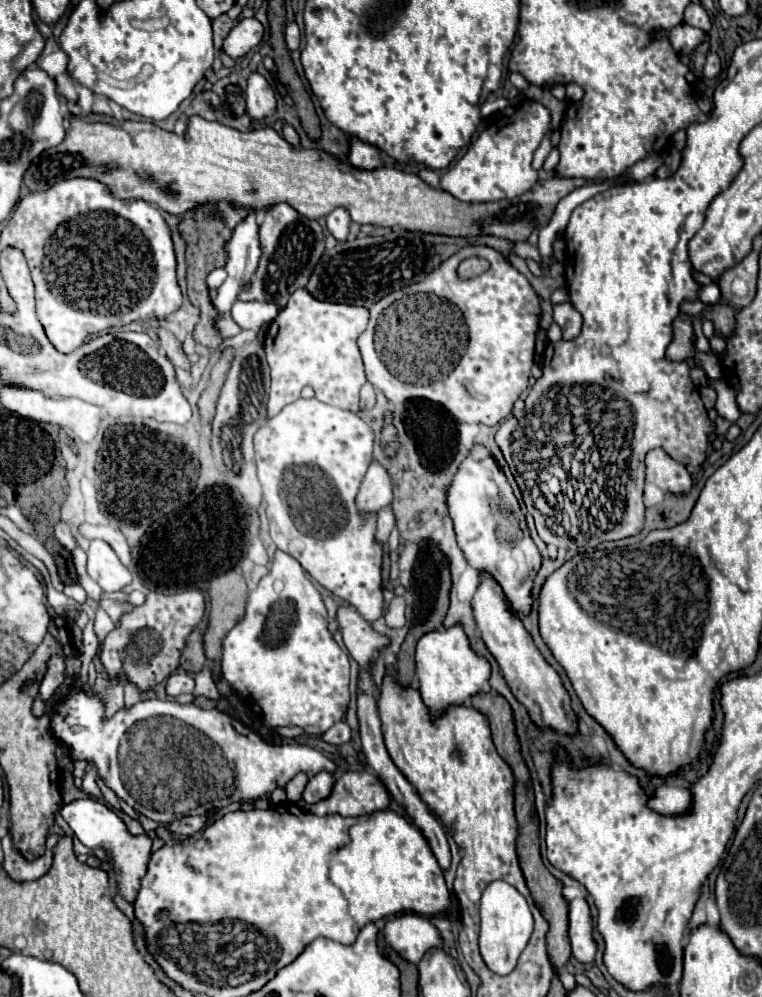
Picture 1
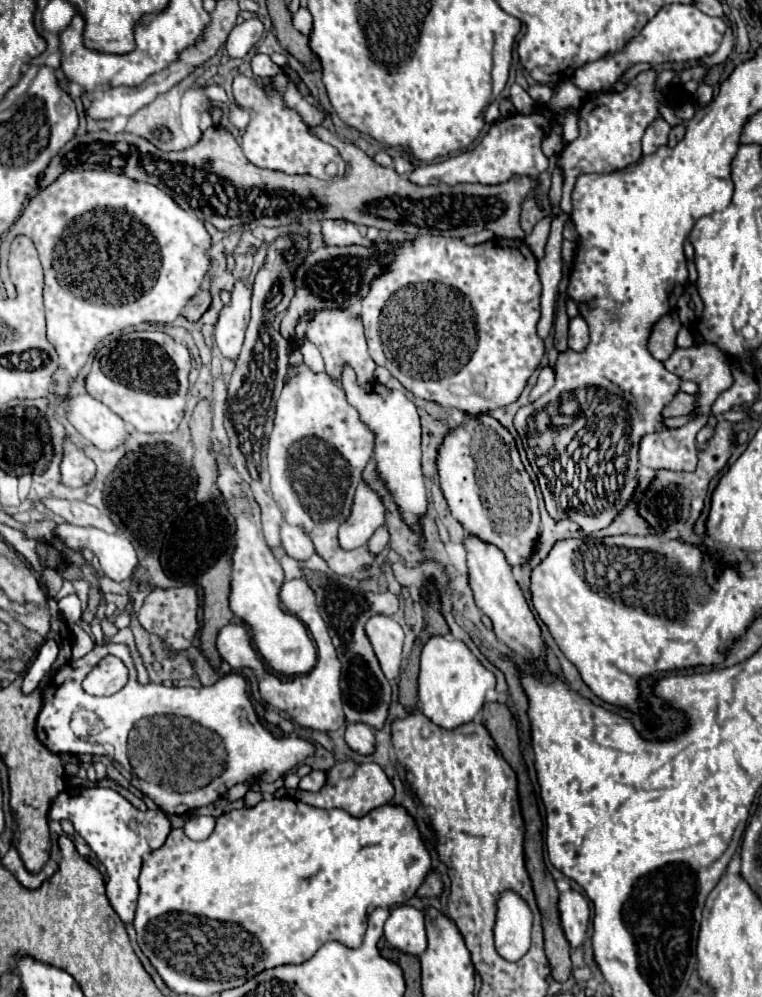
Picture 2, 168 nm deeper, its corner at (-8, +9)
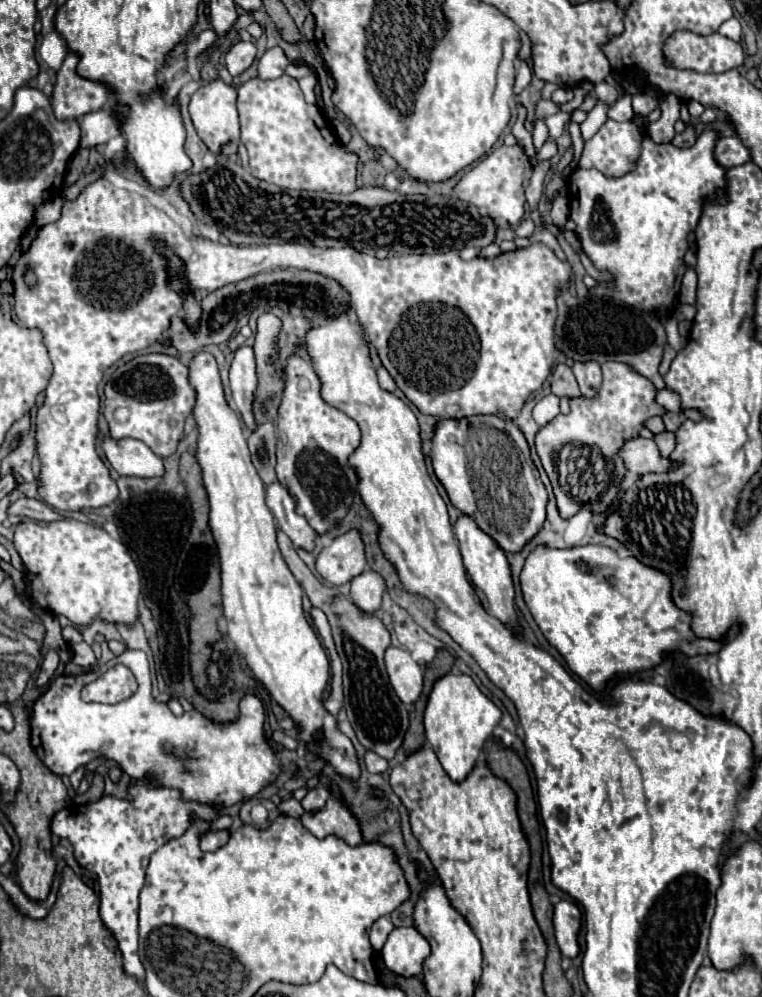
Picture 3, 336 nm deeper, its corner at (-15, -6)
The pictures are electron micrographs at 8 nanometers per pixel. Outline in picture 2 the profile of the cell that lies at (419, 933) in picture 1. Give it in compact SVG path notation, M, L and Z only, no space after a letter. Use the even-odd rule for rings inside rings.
M408 905L394 907L384 925L384 937L392 947L404 953L422 955L426 949L424 913Z

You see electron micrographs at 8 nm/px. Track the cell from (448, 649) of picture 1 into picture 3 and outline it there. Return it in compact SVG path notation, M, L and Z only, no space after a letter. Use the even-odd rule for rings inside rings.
M447 674L435 682L425 708L425 736L451 780L463 782L467 778L499 720L501 710L475 686L471 676Z

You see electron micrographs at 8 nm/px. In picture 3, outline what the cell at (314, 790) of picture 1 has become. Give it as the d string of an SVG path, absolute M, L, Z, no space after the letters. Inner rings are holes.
M317 786L317 788L311 788L311 790L307 792L307 796L301 800L301 806L305 808L305 812L315 812L315 810L323 808L323 804L327 802L327 798L329 798L327 788Z

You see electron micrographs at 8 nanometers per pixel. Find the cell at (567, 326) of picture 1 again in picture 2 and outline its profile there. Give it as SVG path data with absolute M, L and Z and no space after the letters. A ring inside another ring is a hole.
M578 315L574 319L570 319L570 331L568 331L568 347L570 349L584 349L584 345L588 345L588 325L586 321Z

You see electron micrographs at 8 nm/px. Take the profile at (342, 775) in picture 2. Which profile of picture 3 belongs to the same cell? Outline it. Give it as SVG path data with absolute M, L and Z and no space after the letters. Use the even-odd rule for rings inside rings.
M331 796L321 810L305 812L301 816L301 822L317 838L327 838L333 834L345 840L349 846L359 846L363 840L357 820L337 796Z

